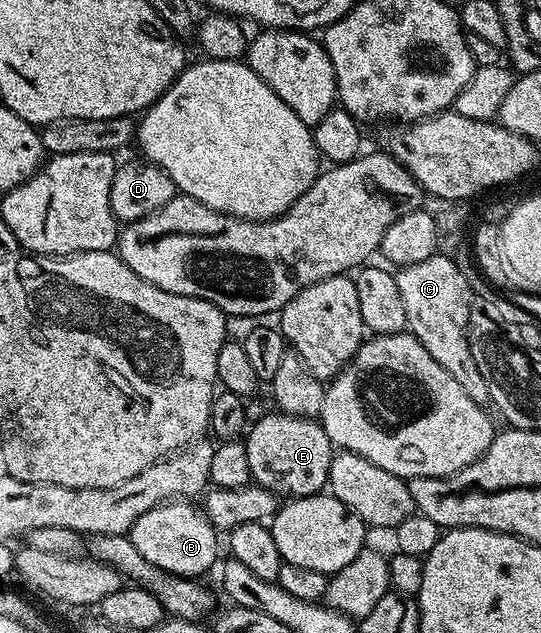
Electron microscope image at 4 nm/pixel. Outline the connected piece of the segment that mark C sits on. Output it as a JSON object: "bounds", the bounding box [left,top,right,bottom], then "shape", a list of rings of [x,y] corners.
{"bounds":[393,253,491,409],"shape":[[[436,253],[428,257],[428,261],[416,261],[416,265],[397,268],[393,276],[404,301],[406,331],[415,335],[437,363],[452,373],[452,378],[464,393],[468,393],[468,397],[472,397],[472,401],[486,409],[491,406],[486,372],[476,365],[476,357],[472,357],[468,334],[472,302],[470,283],[458,268],[458,261],[449,255]]]}

